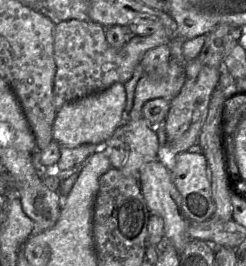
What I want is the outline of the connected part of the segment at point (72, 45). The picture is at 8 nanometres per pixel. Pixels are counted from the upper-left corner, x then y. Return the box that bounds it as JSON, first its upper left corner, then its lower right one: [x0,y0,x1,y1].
[53,20,170,112]

